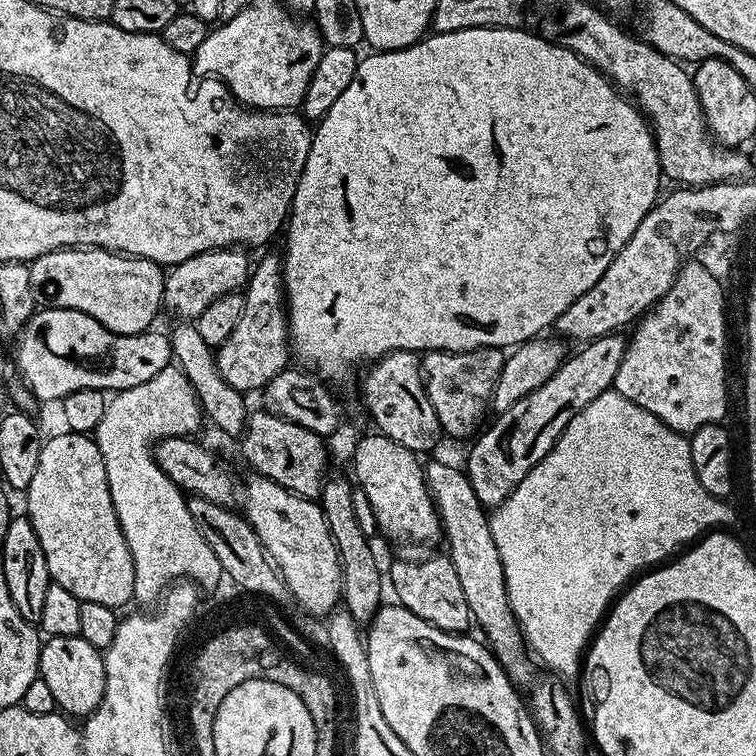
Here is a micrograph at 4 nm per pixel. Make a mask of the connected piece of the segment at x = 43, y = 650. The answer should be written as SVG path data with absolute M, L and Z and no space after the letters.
M50 636L40 645L39 677L50 686L54 702L69 717L87 718L100 705L106 690L106 670L101 649L78 636Z

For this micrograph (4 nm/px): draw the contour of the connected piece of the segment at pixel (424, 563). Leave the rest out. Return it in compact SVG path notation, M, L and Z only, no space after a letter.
M447 555L404 556L401 560L393 562L392 569L389 572L387 569L386 576L390 581L391 591L392 588L396 591L395 599L403 608L410 610L410 614L418 614L418 618L422 618L426 622L438 626L438 630L442 630L443 632L464 634L473 627L472 611L470 610L470 606L466 606L466 594L462 594L462 585L458 582L458 573L454 570L452 561L448 559Z

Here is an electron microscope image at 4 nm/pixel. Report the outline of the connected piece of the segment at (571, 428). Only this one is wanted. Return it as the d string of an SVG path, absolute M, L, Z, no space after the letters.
M615 390L603 392L598 394L598 398L594 398L594 402L590 402L590 406L586 406L586 410L582 410L568 423L564 433L556 439L556 444L546 454L546 458L542 458L542 462L538 462L538 466L534 466L534 470L530 470L530 474L526 474L526 478L522 478L522 482L518 482L518 486L505 498L503 504L491 513L490 523L494 534L494 546L498 546L498 558L502 558L502 570L506 578L506 594L510 602L510 610L515 614L516 620L524 632L524 638L531 655L535 659L537 656L548 667L545 669L549 673L565 678L564 676L572 676L575 672L577 675L581 671L586 649L589 647L598 625L605 619L610 605L617 599L621 589L637 573L667 561L677 550L683 549L689 542L703 537L709 530L716 530L721 526L732 524L730 517L733 505L727 499L710 494L706 490L706 486L702 486L702 482L698 482L698 474L694 474L694 462L690 458L688 441L689 437L685 433L676 432L670 426L666 426L658 418L654 418L654 414L642 410L642 406L634 406L634 402L630 402L630 398L622 398L622 394L618 394Z

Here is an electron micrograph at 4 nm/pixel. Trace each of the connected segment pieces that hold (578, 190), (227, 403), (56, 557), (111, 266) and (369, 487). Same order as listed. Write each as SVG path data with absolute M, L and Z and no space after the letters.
M523 27L519 28L471 28L470 30L454 30L454 34L425 35L416 41L409 48L399 48L393 52L373 51L372 56L368 56L359 61L357 72L350 81L350 86L342 91L334 101L334 106L330 106L326 114L318 120L312 133L312 145L310 154L306 158L306 166L302 170L302 178L296 187L296 193L292 199L292 210L288 214L286 221L286 236L288 232L288 242L282 249L283 273L284 273L284 295L287 296L288 315L288 338L291 351L294 353L301 365L305 369L311 370L325 382L332 380L344 380L359 364L363 366L371 365L373 362L381 360L387 352L415 352L423 354L426 352L469 352L475 348L499 348L501 350L511 349L539 337L543 328L551 329L556 320L571 304L578 302L602 274L606 274L606 266L614 262L618 250L630 242L634 230L638 230L638 222L656 204L660 192L660 180L662 173L658 162L658 150L656 140L652 137L652 130L648 126L648 121L644 119L644 113L632 103L626 96L620 95L616 86L611 84L606 77L593 68L581 58L575 56L570 50L566 50L562 45L550 40L545 40L543 36L535 31L524 32Z
M190 322L179 323L178 327L169 333L168 337L171 342L172 355L180 371L186 374L192 389L195 390L201 411L207 421L209 418L222 433L228 436L241 437L250 415L250 408L246 406L245 395L236 391L221 377L215 351L207 342L203 341L195 325Z
M60 430L57 436L43 441L38 454L38 470L26 493L28 521L34 526L46 554L46 566L52 583L70 590L82 602L102 602L102 606L120 610L134 597L134 562L120 529L118 514L110 498L110 482L106 482L106 462L98 450L95 439L82 432Z
M60 248L31 261L28 269L30 290L34 290L37 305L90 314L90 318L119 336L138 336L149 331L155 325L152 323L156 315L162 312L166 272L153 260L108 252L104 248Z
M379 434L364 436L352 452L352 472L358 488L365 492L373 507L374 518L381 533L396 540L440 540L442 529L436 503L424 480L424 464L417 453L398 446Z

